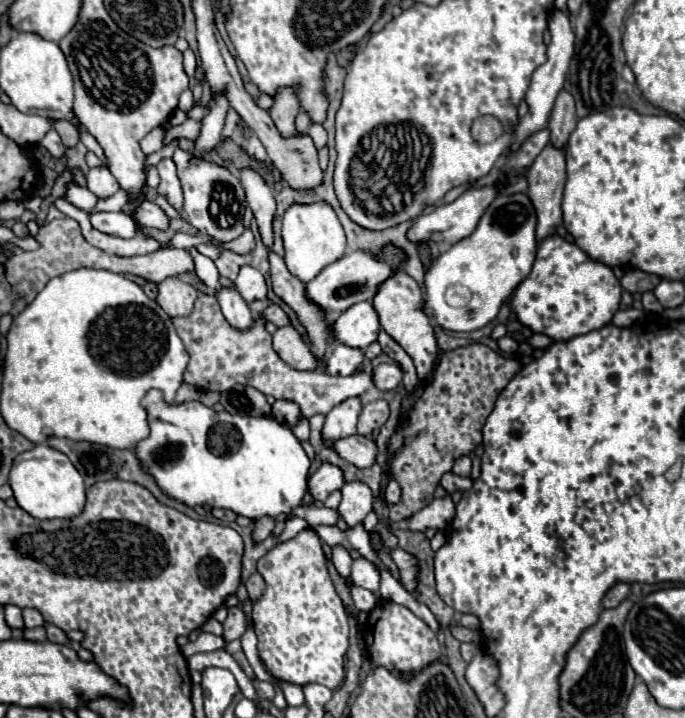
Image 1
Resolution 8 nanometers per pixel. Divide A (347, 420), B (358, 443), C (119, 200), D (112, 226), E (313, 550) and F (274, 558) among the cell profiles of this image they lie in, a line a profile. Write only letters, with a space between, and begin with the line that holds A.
A
B
C
D
E F

